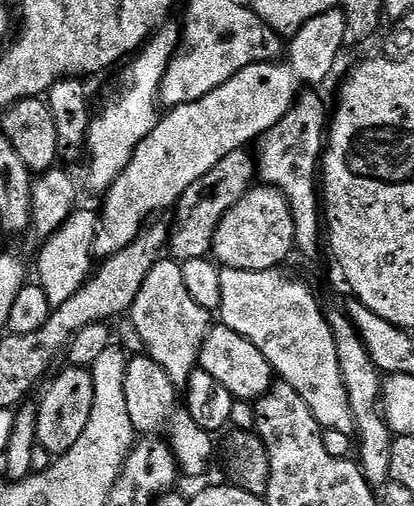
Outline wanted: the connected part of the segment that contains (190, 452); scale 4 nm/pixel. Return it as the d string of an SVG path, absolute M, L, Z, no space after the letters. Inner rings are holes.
M137 355L125 367L125 395L127 415L131 415L134 430L141 435L160 435L169 442L169 449L177 460L177 468L189 477L201 477L209 469L213 457L214 438L191 419L189 410L179 404L178 390L171 379L147 355Z

